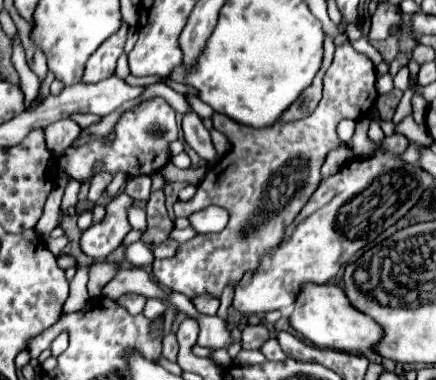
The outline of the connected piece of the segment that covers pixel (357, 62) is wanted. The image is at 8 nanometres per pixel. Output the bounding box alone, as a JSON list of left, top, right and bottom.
[152,41,376,299]

